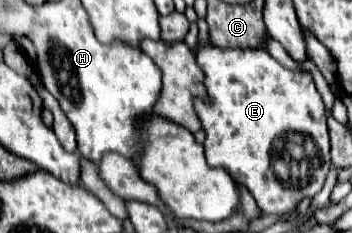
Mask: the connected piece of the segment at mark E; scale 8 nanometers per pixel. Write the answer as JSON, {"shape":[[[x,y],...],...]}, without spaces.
{"shape":[[[199,18],[197,26],[199,26],[199,36],[197,36],[199,48],[195,52],[195,58],[205,74],[203,86],[207,90],[207,102],[203,98],[195,98],[195,112],[207,134],[203,146],[205,146],[205,156],[209,166],[225,168],[235,182],[243,184],[253,194],[257,206],[265,214],[281,214],[293,208],[295,204],[299,204],[301,198],[315,196],[323,188],[331,162],[329,162],[329,130],[327,130],[325,106],[323,106],[321,94],[315,88],[311,74],[281,66],[275,58],[271,58],[261,48],[221,50],[209,42],[209,30],[205,20]]]}

